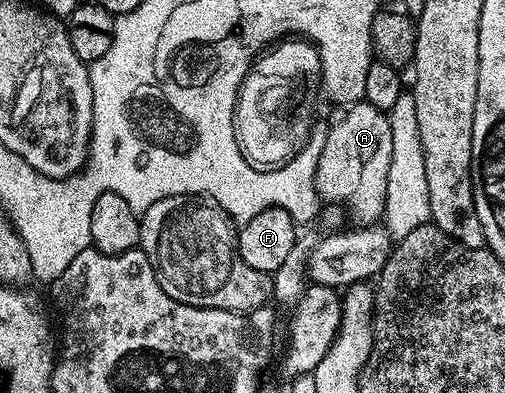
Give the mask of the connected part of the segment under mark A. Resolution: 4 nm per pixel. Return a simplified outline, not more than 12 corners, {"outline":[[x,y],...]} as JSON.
{"outline":[[348,105],[325,136],[316,192],[356,227],[382,219],[390,117]]}

